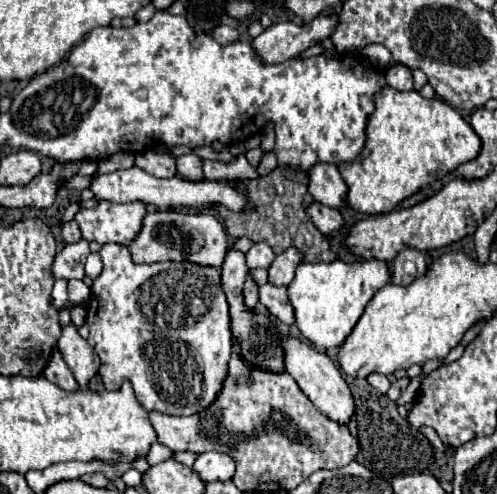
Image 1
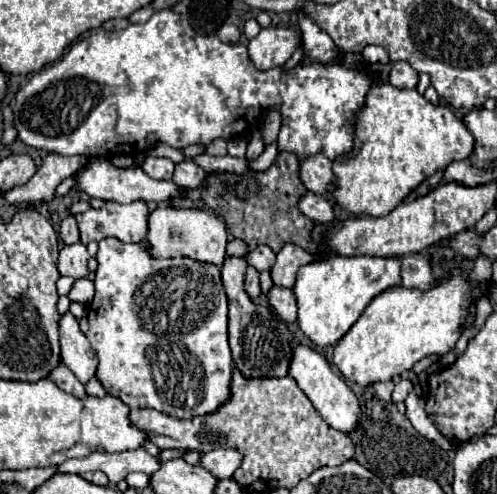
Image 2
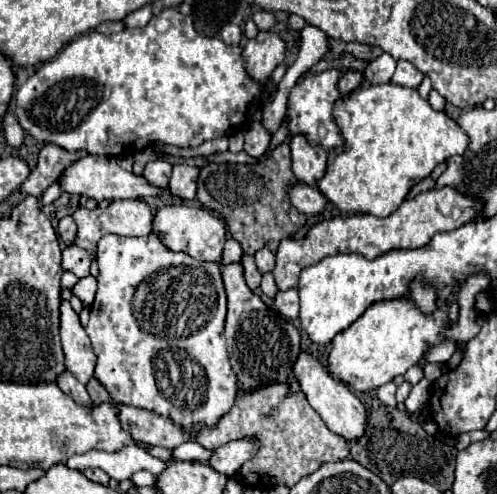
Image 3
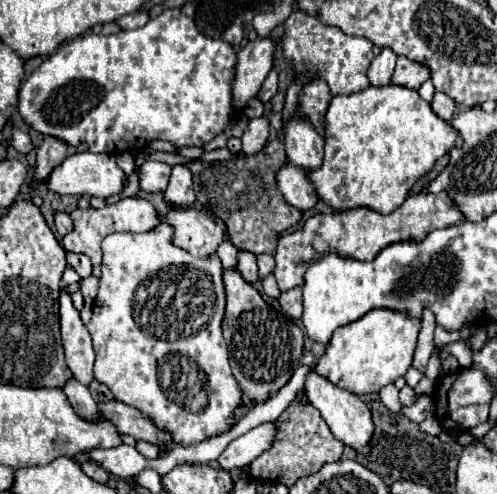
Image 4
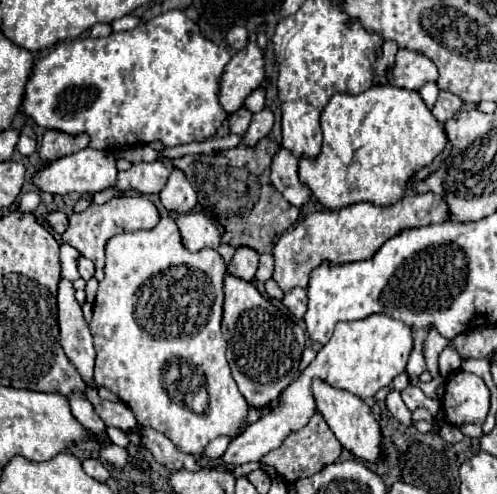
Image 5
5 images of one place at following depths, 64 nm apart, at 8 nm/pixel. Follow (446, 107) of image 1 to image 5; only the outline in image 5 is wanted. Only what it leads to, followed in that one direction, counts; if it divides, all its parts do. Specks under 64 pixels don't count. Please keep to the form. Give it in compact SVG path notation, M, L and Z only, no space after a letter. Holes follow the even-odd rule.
M378 84L362 94L338 92L322 112L322 150L314 158L302 156L298 160L298 176L310 188L312 196L328 210L340 210L356 202L372 202L376 206L390 206L398 202L408 188L414 172L430 164L446 146L446 130L426 108L418 92Z

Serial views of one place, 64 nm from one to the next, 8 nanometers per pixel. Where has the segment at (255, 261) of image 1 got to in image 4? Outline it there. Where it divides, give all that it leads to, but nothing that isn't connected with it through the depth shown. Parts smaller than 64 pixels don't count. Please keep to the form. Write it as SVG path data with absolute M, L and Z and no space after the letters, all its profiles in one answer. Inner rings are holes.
M260 254L258 256L258 278L266 278L274 270L274 258L270 254Z

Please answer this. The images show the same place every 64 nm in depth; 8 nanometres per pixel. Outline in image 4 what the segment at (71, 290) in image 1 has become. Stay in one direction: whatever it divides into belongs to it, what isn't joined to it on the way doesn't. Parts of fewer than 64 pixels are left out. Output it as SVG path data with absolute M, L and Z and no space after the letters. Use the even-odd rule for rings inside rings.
M90 276L90 278L84 278L82 282L82 294L84 294L84 302L86 302L86 310L90 310L96 294L98 294L98 278L96 276Z

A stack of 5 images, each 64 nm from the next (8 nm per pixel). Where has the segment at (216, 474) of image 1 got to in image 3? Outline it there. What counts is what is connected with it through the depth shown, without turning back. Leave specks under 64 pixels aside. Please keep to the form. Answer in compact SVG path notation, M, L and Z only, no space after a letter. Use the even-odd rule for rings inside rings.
M256 436L232 440L214 452L214 456L210 458L210 466L224 476L234 476L240 470L240 466L258 452L258 448L260 442L256 440Z

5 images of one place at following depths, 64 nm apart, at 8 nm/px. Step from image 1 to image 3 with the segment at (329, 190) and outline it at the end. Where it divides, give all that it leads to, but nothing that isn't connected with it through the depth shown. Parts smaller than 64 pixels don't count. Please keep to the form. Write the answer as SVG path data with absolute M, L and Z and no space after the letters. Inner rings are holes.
M294 134L290 136L290 154L296 178L310 186L316 186L318 178L322 178L326 172L326 150L320 146L312 146L304 134Z

